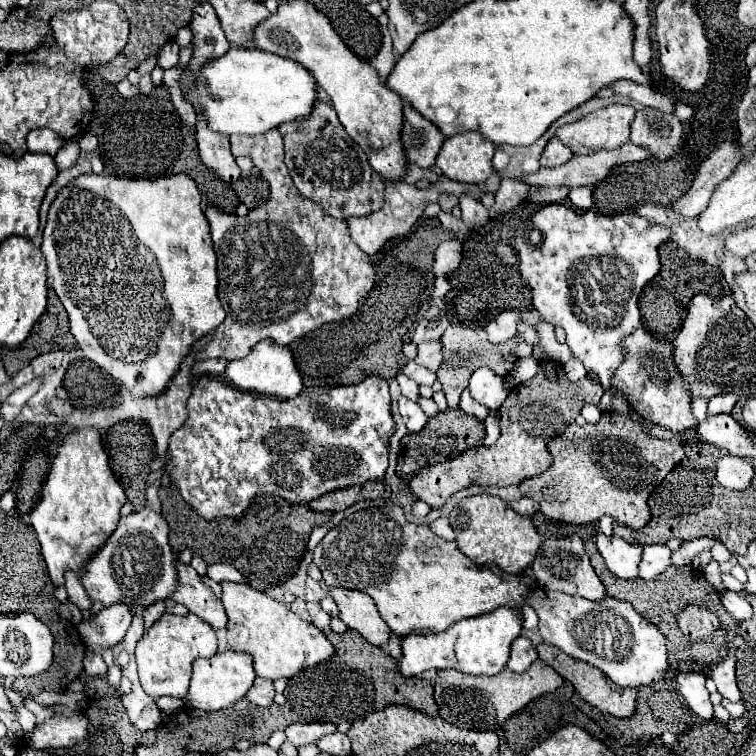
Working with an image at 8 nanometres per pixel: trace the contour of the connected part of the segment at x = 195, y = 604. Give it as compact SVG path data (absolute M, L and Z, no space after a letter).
M174 554L174 556L176 556L178 586L170 594L170 598L184 604L184 606L188 606L188 610L192 614L206 620L210 626L214 626L214 630L218 630L220 626L226 626L228 618L226 618L222 602L216 600L214 592L202 582L198 572L190 564L180 562L178 554Z

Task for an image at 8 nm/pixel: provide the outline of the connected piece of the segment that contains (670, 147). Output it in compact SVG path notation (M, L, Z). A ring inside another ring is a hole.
M642 108L630 124L630 140L646 146L656 160L670 158L682 140L682 122L674 114Z

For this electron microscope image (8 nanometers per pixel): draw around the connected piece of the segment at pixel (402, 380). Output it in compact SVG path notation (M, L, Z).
M398 374L396 380L398 380L398 384L400 384L402 396L406 396L406 398L410 398L410 400L418 400L418 398L420 398L420 394L418 394L418 384L416 384L414 380L410 380L410 378L404 376L404 374Z

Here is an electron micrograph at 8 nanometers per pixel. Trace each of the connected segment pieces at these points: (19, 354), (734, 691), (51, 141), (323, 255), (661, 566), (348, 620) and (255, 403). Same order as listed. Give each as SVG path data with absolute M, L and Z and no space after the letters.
M48 290L48 306L46 312L38 318L30 336L18 348L2 348L2 360L10 376L18 374L20 368L30 364L36 356L52 352L52 350L72 350L76 340L70 332L68 316L58 300L58 296Z
M737 635L733 640L733 646L731 648L728 658L718 666L714 668L714 674L712 674L712 680L716 682L718 686L718 692L722 694L722 698L730 700L730 702L738 702L742 698L742 692L738 690L738 684L736 684L736 650L744 643L742 636Z
M36 128L28 134L28 152L42 152L48 156L56 156L56 152L66 144L64 138L60 138L50 128Z
M274 128L274 130L268 130L264 134L258 134L258 136L238 136L238 134L231 135L229 137L231 152L235 158L248 156L251 158L254 167L260 171L260 177L268 184L270 184L270 198L268 202L262 206L262 208L256 208L256 210L250 210L246 216L236 216L236 214L226 214L222 212L218 206L214 204L208 204L206 208L206 218L210 222L210 230L212 230L212 242L214 242L214 252L218 256L218 298L222 302L226 302L226 320L214 330L214 336L212 340L204 346L202 352L198 352L198 360L206 360L206 358L226 358L226 360L236 360L236 358L242 358L250 352L250 348L258 342L258 340L264 340L264 338L270 338L274 340L276 344L284 344L288 346L290 342L294 342L296 338L320 328L322 324L328 324L328 322L340 322L340 320L346 320L350 318L356 310L358 310L358 304L360 304L360 298L366 296L370 292L370 288L374 286L374 280L376 280L376 272L374 272L374 266L370 264L370 258L364 256L364 252L352 242L350 238L350 232L348 232L348 226L344 220L338 220L338 218L332 218L330 214L326 214L322 210L322 206L318 206L316 202L304 198L290 174L288 174L288 168L284 166L284 144L282 144L282 136L280 132Z
M664 544L656 546L642 546L642 560L640 560L640 578L654 580L670 566L670 548Z
M330 588L330 596L338 604L338 618L352 630L360 632L370 644L384 646L390 638L390 630L380 618L376 606L372 606L372 598L358 590Z
M200 376L196 382L190 398L188 398L188 418L186 422L170 436L170 462L166 464L166 472L170 472L172 480L176 482L182 498L196 508L196 512L202 514L206 520L214 520L218 516L240 516L244 510L250 506L250 500L258 494L276 494L292 504L306 504L312 498L318 498L320 494L328 494L332 490L344 488L344 486L354 486L354 484L364 484L372 478L382 478L388 468L388 442L390 436L394 434L394 420L390 414L390 392L388 392L388 382L380 376L368 376L356 386L324 386L324 388L304 388L296 398L292 400L278 400L278 398L268 398L268 396L256 396L250 392L236 390L230 384L224 384L220 378L214 376Z

